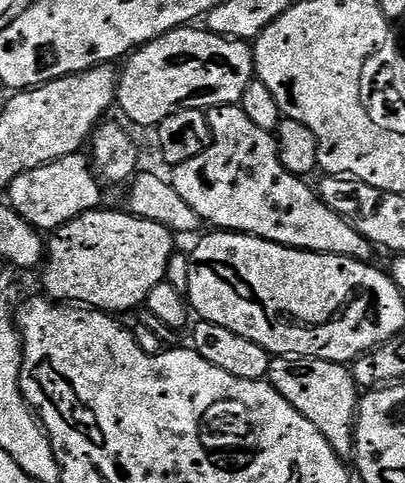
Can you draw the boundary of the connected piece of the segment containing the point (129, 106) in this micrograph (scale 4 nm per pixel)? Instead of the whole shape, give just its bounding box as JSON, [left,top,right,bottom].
[117,28,255,128]

